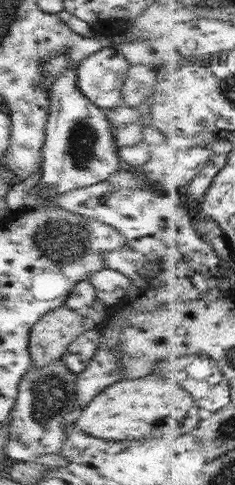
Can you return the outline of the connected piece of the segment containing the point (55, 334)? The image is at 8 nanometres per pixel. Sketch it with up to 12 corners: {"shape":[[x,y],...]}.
{"shape":[[61,305],[30,330],[32,364],[61,360],[87,331],[84,310]]}

